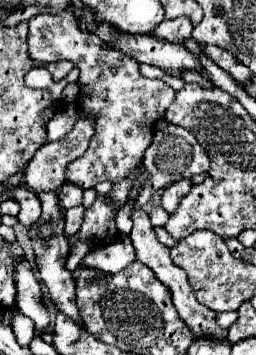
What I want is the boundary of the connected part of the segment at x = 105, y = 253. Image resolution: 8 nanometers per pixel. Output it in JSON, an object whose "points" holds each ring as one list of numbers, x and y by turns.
{"points":[[125,235,125,237,121,237,121,241,117,241,117,245,111,243,111,245,93,247,83,257,81,267,89,267,89,269,95,269,103,275,109,275,109,273,121,271,131,261,135,261,135,251,133,251,131,239]]}

